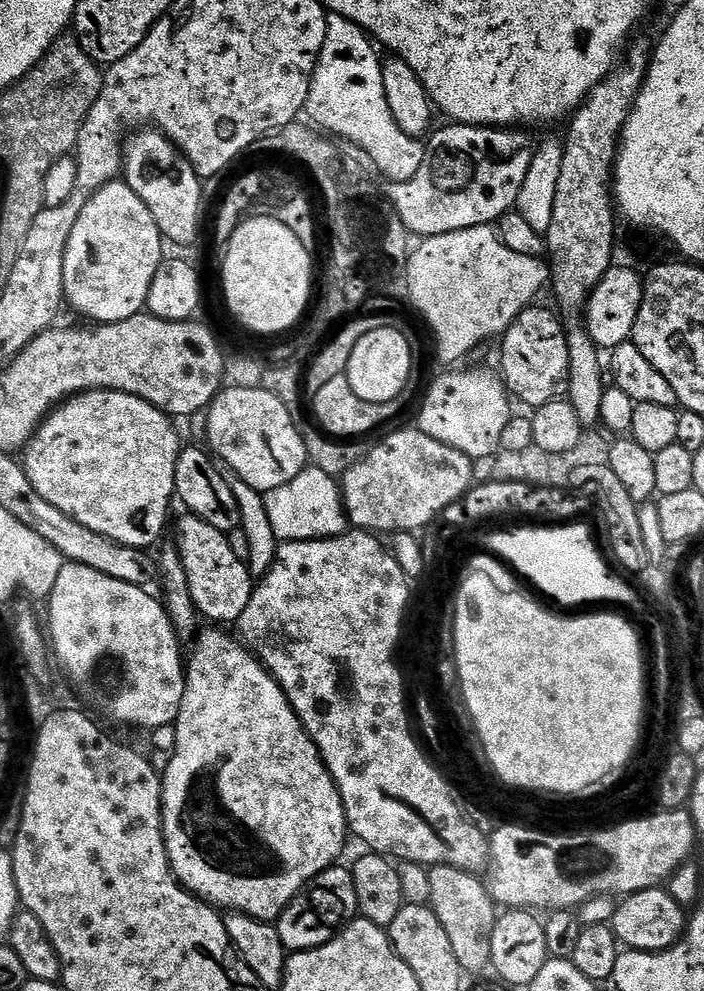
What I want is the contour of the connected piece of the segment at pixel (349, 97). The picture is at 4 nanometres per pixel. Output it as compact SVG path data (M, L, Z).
M329 15L326 42L312 75L306 116L325 133L357 144L393 185L404 184L418 174L418 166L424 161L425 145L405 134L394 122L384 93L382 56L376 51L377 45L364 29L344 16Z

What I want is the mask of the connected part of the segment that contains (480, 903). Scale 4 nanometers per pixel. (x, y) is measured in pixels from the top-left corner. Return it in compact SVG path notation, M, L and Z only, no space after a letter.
M433 867L430 875L432 877L430 907L432 913L438 918L442 930L446 930L446 938L450 942L454 958L465 973L487 969L492 958L490 954L492 929L498 923L497 909L487 891L483 887L475 888L468 881L469 873L459 868Z

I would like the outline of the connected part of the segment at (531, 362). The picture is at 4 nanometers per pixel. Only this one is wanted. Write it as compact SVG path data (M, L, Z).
M529 306L509 326L502 337L499 375L508 392L535 410L546 406L551 400L563 397L568 386L568 367L572 359L568 349L565 325L556 321L552 312Z

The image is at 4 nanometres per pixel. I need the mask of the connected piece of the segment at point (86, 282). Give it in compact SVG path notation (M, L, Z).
M113 182L104 185L90 198L90 202L78 214L74 230L64 251L64 300L76 312L96 320L97 325L117 324L126 318L134 318L145 311L156 272L165 263L165 241L154 222L154 214L146 210L146 202L130 190L126 182Z

